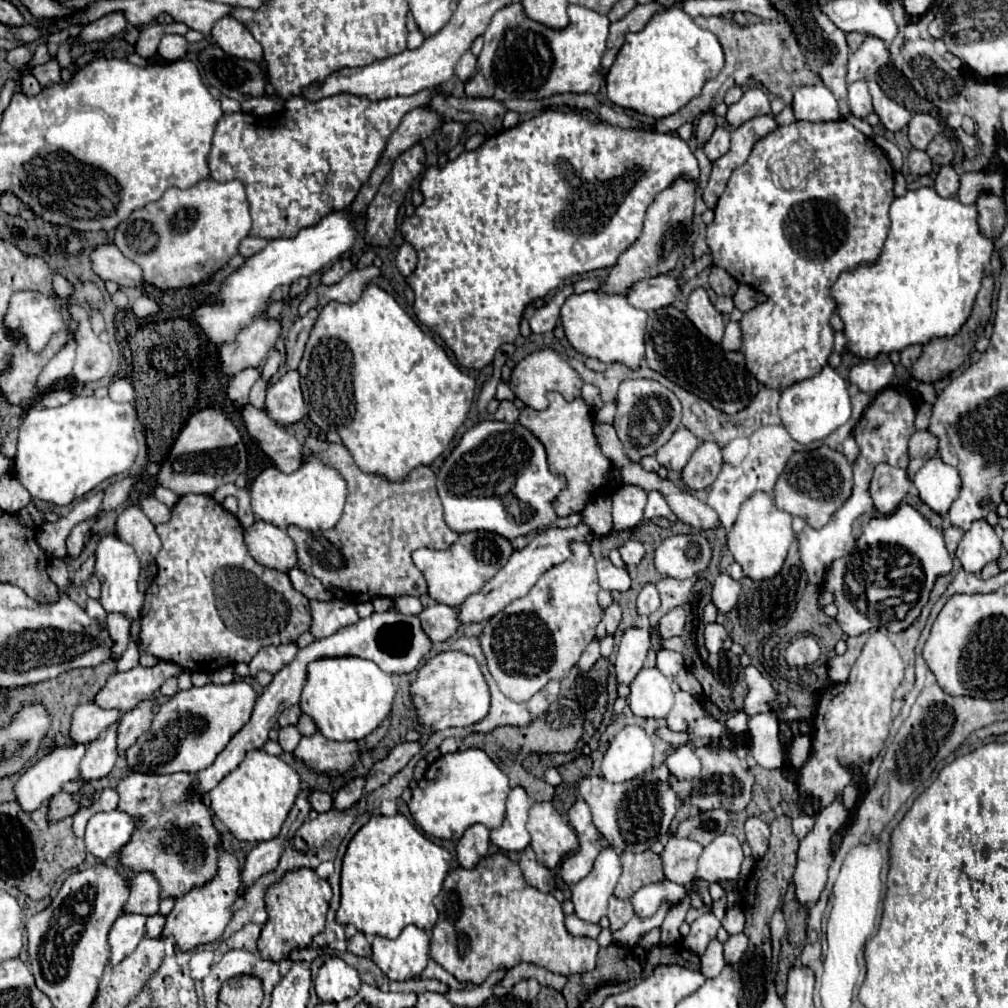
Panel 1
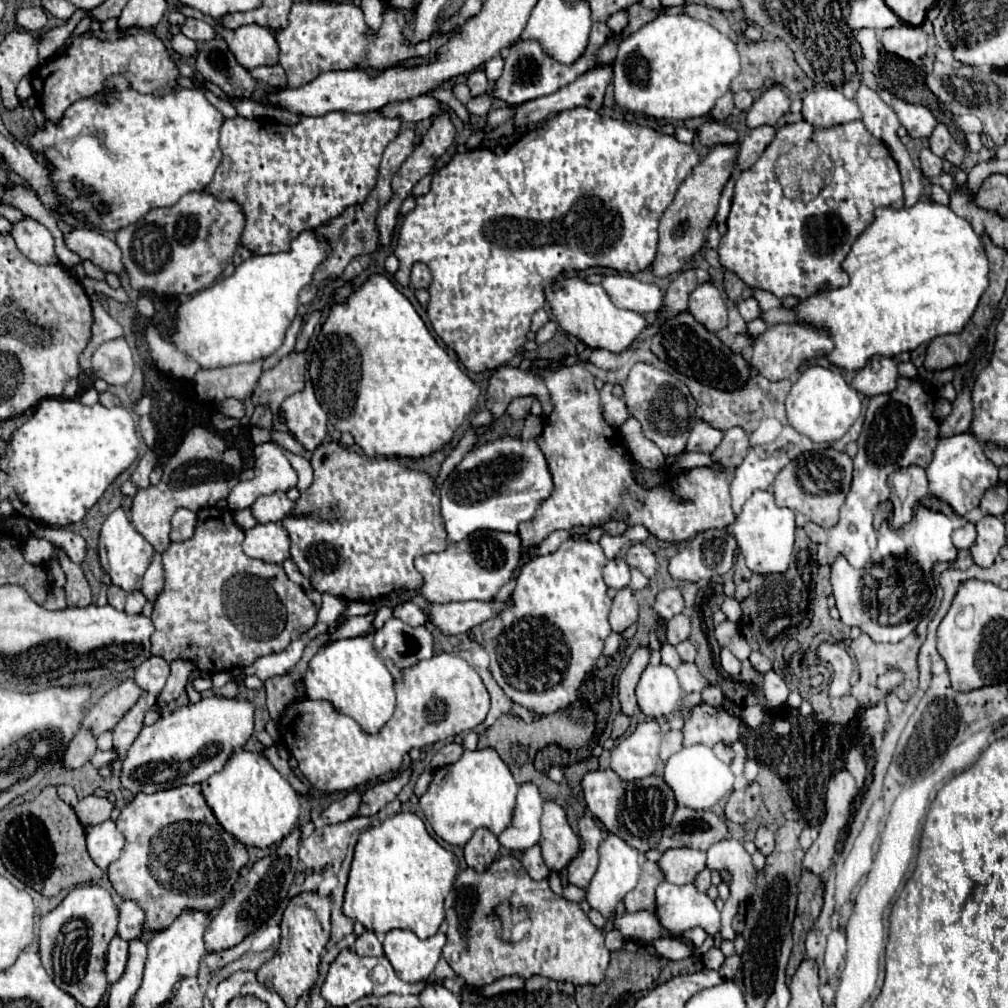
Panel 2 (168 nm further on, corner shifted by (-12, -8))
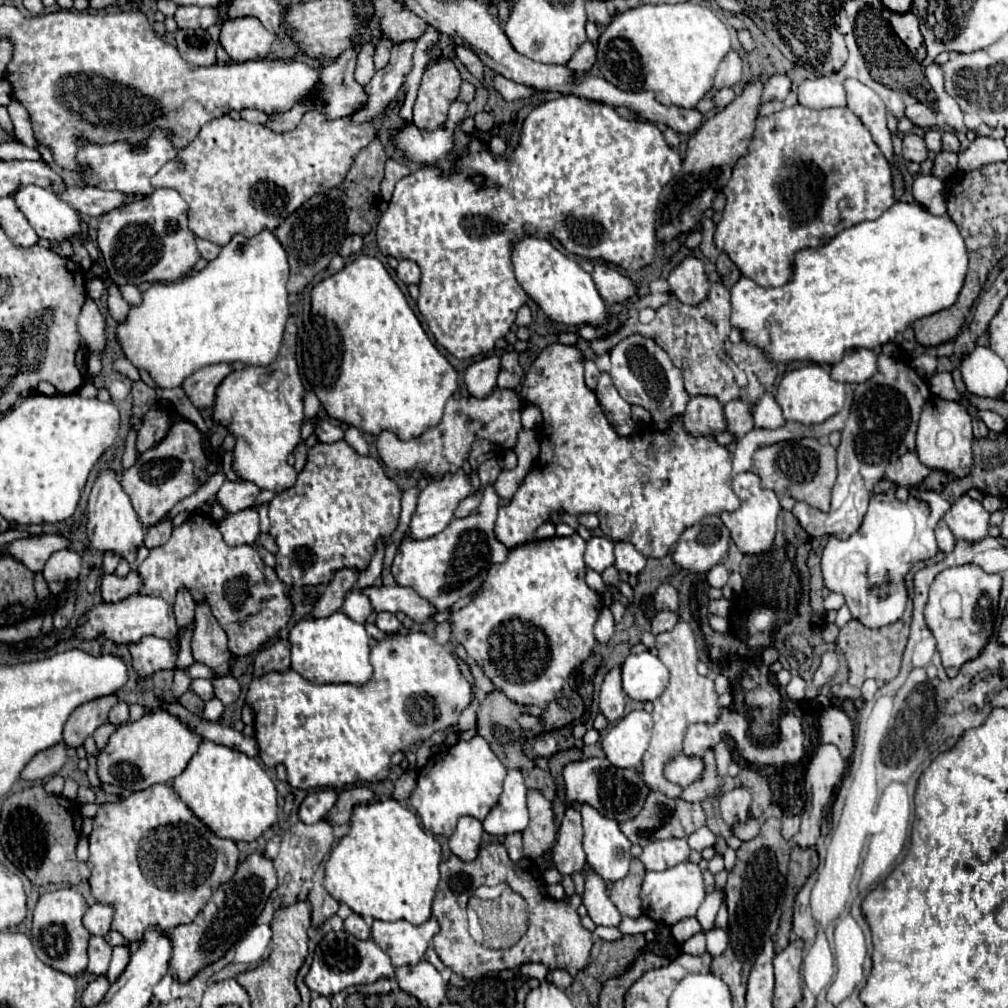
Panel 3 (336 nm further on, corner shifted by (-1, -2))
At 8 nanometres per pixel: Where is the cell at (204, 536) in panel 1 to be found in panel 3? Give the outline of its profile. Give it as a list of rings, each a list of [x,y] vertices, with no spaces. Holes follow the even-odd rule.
[[[191,513],[189,519],[173,529],[171,539],[149,551],[149,557],[139,565],[137,569],[143,585],[141,585],[141,595],[153,595],[153,597],[161,597],[169,603],[175,601],[177,589],[189,589],[191,597],[195,603],[205,601],[211,611],[213,617],[217,617],[219,625],[225,629],[227,637],[229,637],[229,651],[237,657],[241,655],[249,655],[249,653],[257,653],[263,645],[267,645],[281,629],[287,627],[291,615],[293,615],[293,605],[291,605],[291,597],[289,597],[289,587],[277,577],[275,569],[267,567],[259,553],[255,551],[255,547],[251,545],[239,545],[239,547],[229,547],[223,537],[221,531],[217,527],[217,523],[205,515],[205,513]]]

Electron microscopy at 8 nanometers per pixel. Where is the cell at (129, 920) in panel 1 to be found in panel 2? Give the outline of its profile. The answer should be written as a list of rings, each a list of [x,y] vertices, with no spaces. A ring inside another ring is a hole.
[[[114,937],[108,945],[108,955],[106,955],[106,977],[108,983],[116,983],[124,969],[126,969],[126,961],[128,961],[128,941]]]

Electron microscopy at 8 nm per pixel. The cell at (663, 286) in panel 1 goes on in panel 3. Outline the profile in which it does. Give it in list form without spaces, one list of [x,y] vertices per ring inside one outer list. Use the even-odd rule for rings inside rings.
[[[597,263],[593,271],[593,281],[597,285],[599,295],[607,303],[625,303],[637,295],[637,283],[625,275],[621,275],[617,269]]]

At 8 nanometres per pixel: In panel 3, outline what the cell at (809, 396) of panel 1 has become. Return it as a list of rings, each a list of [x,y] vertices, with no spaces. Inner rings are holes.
[[[813,363],[813,365],[797,367],[785,373],[781,383],[777,385],[775,397],[787,421],[797,421],[803,425],[817,425],[817,423],[825,423],[829,417],[839,413],[844,405],[845,395],[853,395],[853,391],[854,384],[833,381],[831,375],[821,365]]]

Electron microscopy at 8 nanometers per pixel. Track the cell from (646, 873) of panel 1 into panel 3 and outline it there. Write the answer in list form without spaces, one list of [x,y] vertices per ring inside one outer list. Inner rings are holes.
[[[639,859],[631,861],[629,875],[621,881],[615,881],[611,887],[611,901],[621,911],[621,915],[639,917],[643,913],[641,909],[641,881],[645,877],[645,867]]]

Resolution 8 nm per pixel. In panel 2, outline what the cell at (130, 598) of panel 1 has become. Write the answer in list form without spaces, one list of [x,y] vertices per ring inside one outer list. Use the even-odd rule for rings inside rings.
[[[124,507],[114,509],[100,531],[100,541],[98,541],[98,555],[100,555],[100,565],[102,569],[110,575],[112,583],[122,587],[124,591],[134,591],[142,587],[142,575],[148,569],[154,549],[152,545],[134,529],[130,521],[130,511]]]

